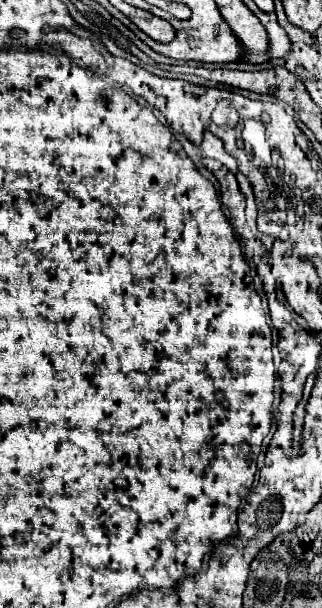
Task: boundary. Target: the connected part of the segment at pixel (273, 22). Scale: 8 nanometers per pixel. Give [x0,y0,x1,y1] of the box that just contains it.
[264,16,290,60]

